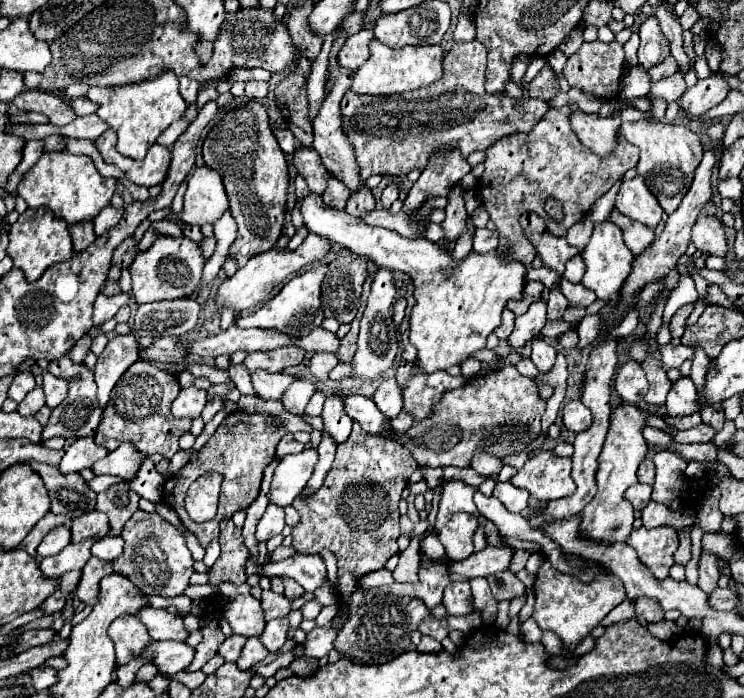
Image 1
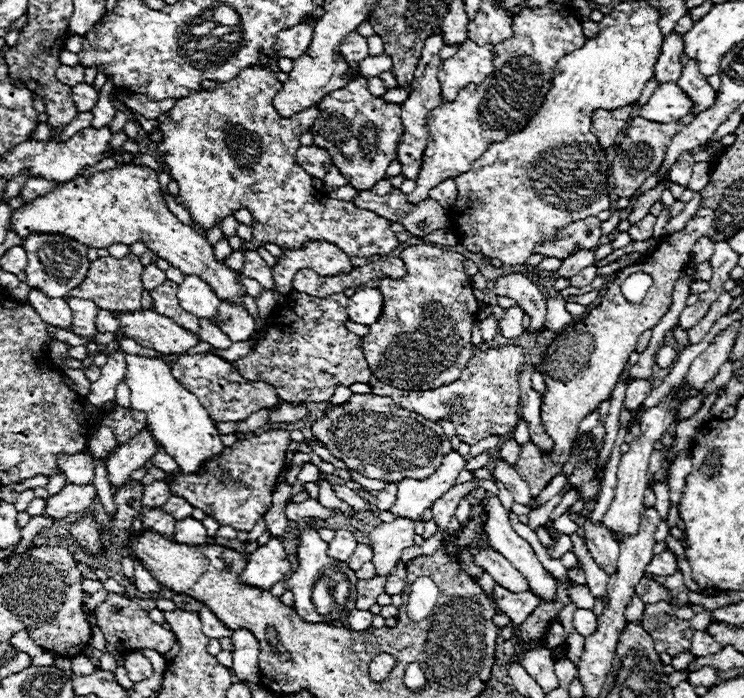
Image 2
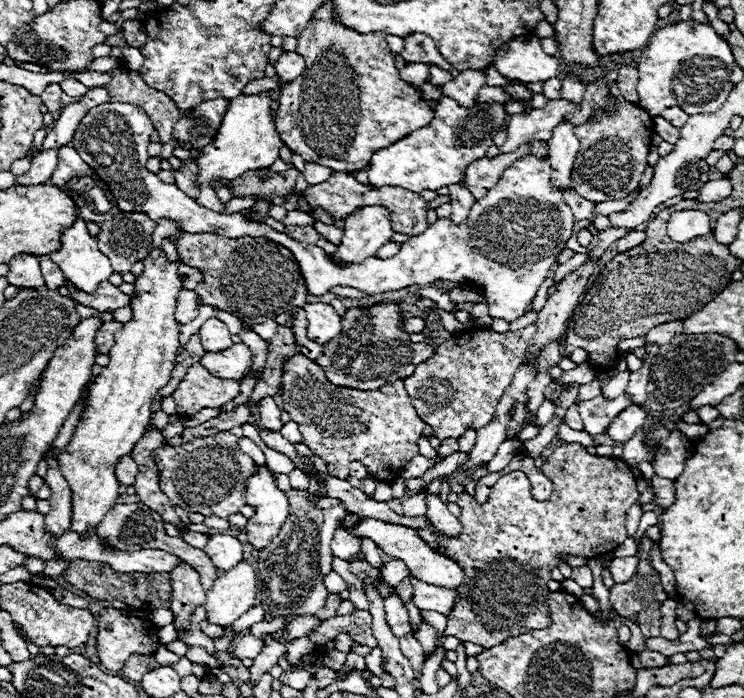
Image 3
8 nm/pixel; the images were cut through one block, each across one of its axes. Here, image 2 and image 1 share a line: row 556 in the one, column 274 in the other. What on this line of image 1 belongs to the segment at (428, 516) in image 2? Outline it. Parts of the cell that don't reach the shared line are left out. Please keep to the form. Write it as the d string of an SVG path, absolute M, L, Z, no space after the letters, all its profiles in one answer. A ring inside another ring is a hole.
M256 370L250 374L250 378L256 388L256 394L264 400L280 400L284 390L294 382L290 374L284 374L284 372L270 374L266 370Z

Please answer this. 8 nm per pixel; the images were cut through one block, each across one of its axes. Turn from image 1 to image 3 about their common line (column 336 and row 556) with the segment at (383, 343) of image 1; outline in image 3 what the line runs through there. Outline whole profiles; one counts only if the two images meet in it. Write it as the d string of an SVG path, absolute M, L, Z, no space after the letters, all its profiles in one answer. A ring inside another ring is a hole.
M362 538L362 542L360 542L360 546L362 546L362 550L360 552L364 552L364 556L366 556L366 560L372 564L372 566L378 566L378 568L382 568L382 560L380 560L380 554L382 554L382 550L370 540L370 538Z

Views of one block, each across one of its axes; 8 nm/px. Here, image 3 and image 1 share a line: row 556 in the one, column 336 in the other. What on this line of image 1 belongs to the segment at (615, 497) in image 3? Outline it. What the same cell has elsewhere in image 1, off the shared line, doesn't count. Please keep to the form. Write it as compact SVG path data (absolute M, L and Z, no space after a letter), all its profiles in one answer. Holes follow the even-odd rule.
M354 424L352 434L346 444L340 444L336 450L336 460L322 484L322 488L314 494L304 498L302 494L298 500L294 500L294 508L300 512L300 524L292 528L292 546L300 552L320 552L320 550L330 550L336 560L338 560L338 582L332 584L326 580L326 586L334 590L338 600L348 600L352 592L356 592L354 578L360 578L368 572L384 568L390 556L398 552L396 538L400 536L400 526L398 526L398 502L402 496L402 490L408 486L410 474L418 468L414 464L414 456L398 444L396 440L386 440L386 438L372 438L366 434L360 424Z

